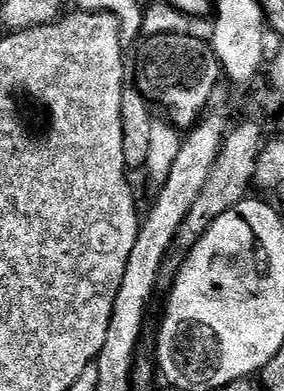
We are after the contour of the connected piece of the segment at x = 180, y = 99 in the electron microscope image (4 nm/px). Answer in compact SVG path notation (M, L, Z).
M169 34L167 36L150 36L144 42L145 49L141 52L141 61L137 64L137 81L135 87L138 92L149 102L156 103L162 108L164 115L170 124L178 130L193 128L203 113L210 107L209 99L217 88L217 83L223 80L223 73L216 54L208 43L199 40L195 34L179 36Z

